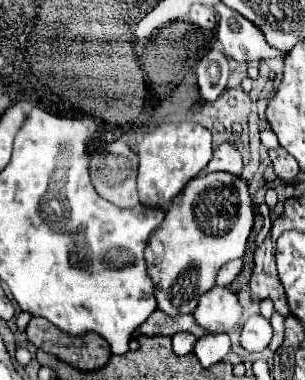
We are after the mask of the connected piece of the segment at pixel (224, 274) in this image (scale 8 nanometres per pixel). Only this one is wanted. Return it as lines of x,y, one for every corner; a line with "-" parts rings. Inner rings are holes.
235,259
227,265
223,265
223,269
219,269
219,273
217,273
217,285
221,285
221,287
229,285
237,277
241,267
243,267
243,259

